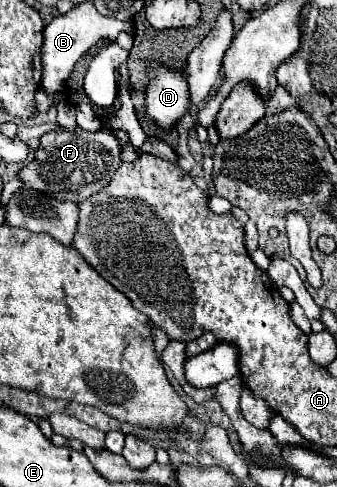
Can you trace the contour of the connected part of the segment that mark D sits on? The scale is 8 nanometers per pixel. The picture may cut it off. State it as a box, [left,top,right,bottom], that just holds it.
[145,65,191,129]

